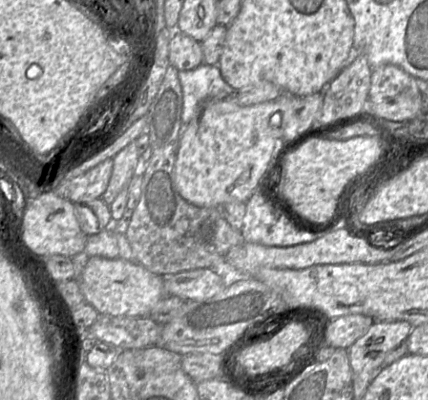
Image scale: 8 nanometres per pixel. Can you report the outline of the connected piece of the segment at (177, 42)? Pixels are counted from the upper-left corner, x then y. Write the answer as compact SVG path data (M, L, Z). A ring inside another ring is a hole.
M174 32L169 42L169 64L179 71L188 71L200 66L203 61L201 42L182 32Z

